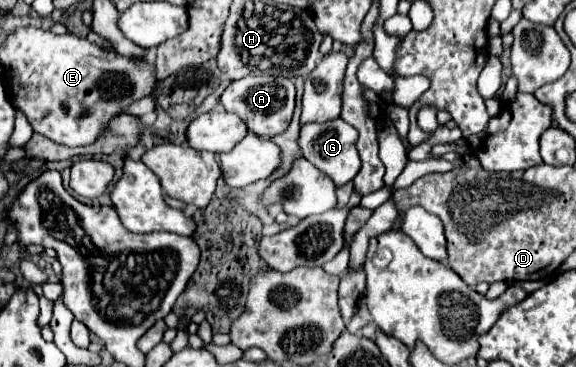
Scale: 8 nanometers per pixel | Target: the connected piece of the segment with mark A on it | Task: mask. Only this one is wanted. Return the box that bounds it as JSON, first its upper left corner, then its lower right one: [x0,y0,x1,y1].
[221,75,295,137]

